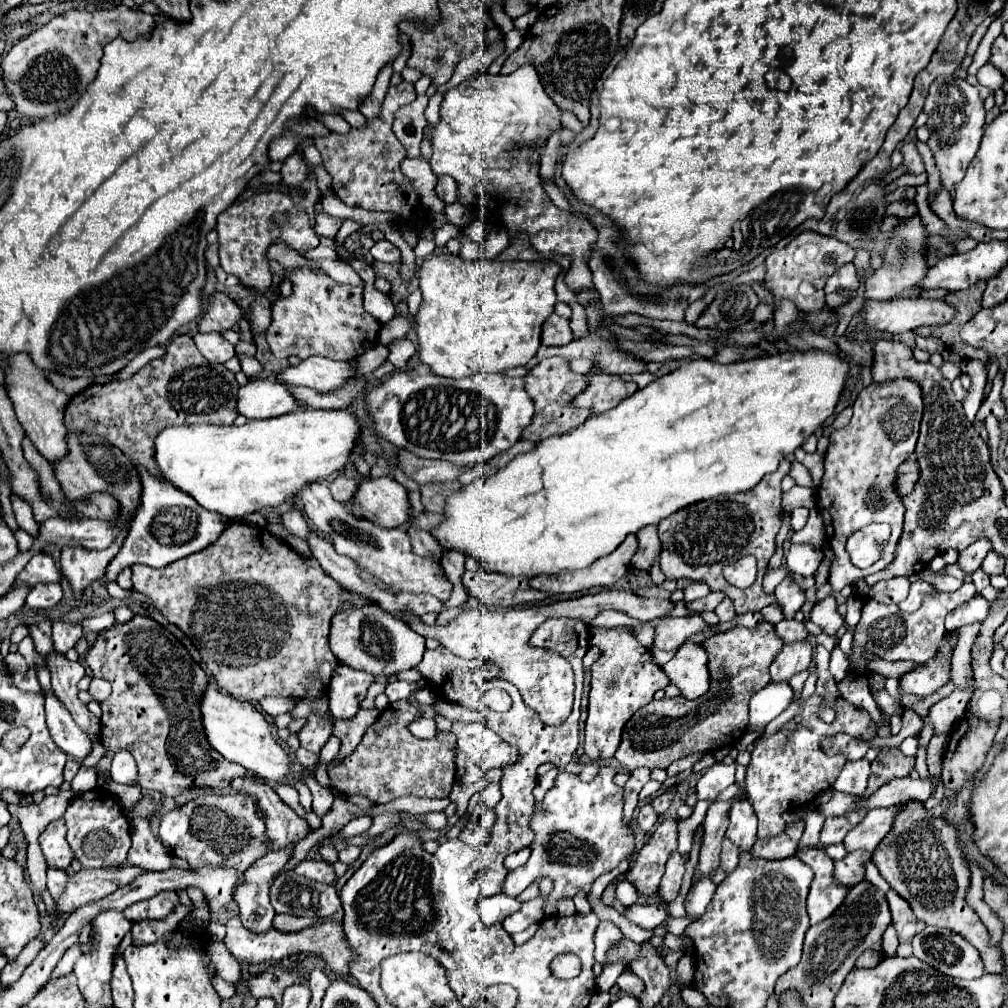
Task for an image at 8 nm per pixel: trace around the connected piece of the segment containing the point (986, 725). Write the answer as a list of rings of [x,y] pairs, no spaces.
[[[964,716],[960,720],[960,724],[956,726],[956,732],[952,732],[952,736],[950,736],[948,750],[946,750],[944,764],[942,764],[942,782],[946,784],[946,788],[960,792],[966,782],[974,780],[976,772],[982,768],[982,764],[986,760],[986,752],[992,746],[998,724],[1000,722],[980,722],[974,716]]]

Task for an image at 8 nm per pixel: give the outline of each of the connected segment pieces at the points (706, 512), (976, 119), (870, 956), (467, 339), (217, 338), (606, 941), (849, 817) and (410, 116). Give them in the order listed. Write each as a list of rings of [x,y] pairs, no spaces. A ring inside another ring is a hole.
[[[783,459],[776,472],[768,474],[768,478],[762,478],[756,484],[756,488],[744,494],[732,494],[732,496],[710,498],[708,502],[696,502],[664,518],[664,522],[658,524],[658,532],[662,540],[660,568],[666,574],[666,578],[700,580],[706,582],[710,590],[722,590],[734,602],[738,616],[774,604],[776,602],[774,596],[766,596],[762,592],[762,578],[768,560],[776,552],[774,538],[780,530],[780,514],[782,514],[780,480],[784,474],[789,473],[790,469],[791,463]],[[748,554],[758,560],[758,576],[756,576],[756,584],[752,584],[748,590],[740,590],[726,582],[726,578],[722,576],[722,568]]]
[[[940,76],[930,86],[924,112],[928,114],[926,126],[930,130],[928,146],[940,170],[942,186],[952,194],[954,186],[964,178],[966,168],[976,156],[980,140],[982,140],[982,132],[984,132],[982,128],[984,128],[984,118],[986,118],[982,100],[978,96],[978,90],[970,86],[966,80],[960,80],[954,76]]]
[[[866,950],[858,960],[856,960],[856,968],[874,968],[880,964],[880,954],[876,950]]]
[[[440,252],[440,254],[430,254],[418,272],[420,278],[420,290],[422,290],[422,304],[416,316],[416,334],[418,334],[418,356],[424,364],[428,364],[432,368],[434,374],[438,376],[450,376],[450,378],[464,378],[476,372],[502,372],[508,368],[516,368],[516,366],[524,366],[528,364],[528,360],[538,352],[540,348],[540,330],[544,324],[544,318],[548,318],[548,314],[554,312],[554,304],[556,304],[556,290],[554,290],[554,282],[558,278],[558,274],[562,272],[562,266],[556,262],[526,262],[526,260],[466,260],[458,254],[448,254],[448,252]]]
[[[196,334],[196,336],[194,342],[208,362],[224,364],[234,356],[234,346],[222,334]]]
[[[600,921],[595,934],[594,958],[602,966],[606,964],[606,952],[623,938],[620,929],[610,921]]]
[[[852,810],[852,814],[844,814],[844,818],[826,818],[824,828],[820,832],[820,844],[830,846],[842,842],[846,832],[854,828],[866,816],[866,812],[868,810]]]
[[[418,96],[414,102],[402,106],[396,112],[394,132],[410,158],[422,156],[420,142],[422,142],[422,130],[426,126],[426,116],[424,116],[426,104],[428,104],[428,96]]]

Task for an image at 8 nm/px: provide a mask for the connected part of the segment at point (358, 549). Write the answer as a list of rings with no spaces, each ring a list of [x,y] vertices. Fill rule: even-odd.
[[[324,482],[308,484],[296,496],[304,502],[304,510],[306,510],[308,518],[316,524],[316,528],[322,532],[322,536],[334,544],[336,552],[346,554],[348,558],[356,560],[358,566],[368,570],[374,578],[382,580],[388,588],[394,588],[400,592],[414,592],[414,594],[428,592],[428,594],[436,596],[440,602],[448,602],[448,598],[452,594],[452,582],[446,578],[442,564],[436,562],[434,558],[418,556],[412,550],[408,532],[404,532],[400,528],[384,530],[382,526],[376,526],[374,522],[352,516],[350,510],[346,510],[340,502],[332,500],[328,486]]]

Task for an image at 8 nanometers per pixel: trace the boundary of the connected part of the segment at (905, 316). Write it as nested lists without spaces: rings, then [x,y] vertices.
[[[894,298],[892,302],[870,300],[864,304],[864,322],[870,328],[902,334],[920,326],[942,326],[956,316],[954,306],[936,298]]]

